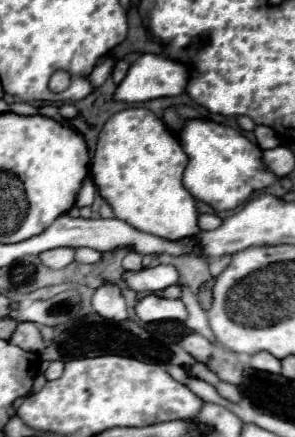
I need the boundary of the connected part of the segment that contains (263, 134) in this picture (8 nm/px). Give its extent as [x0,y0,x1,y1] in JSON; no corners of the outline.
[255,126,279,150]

